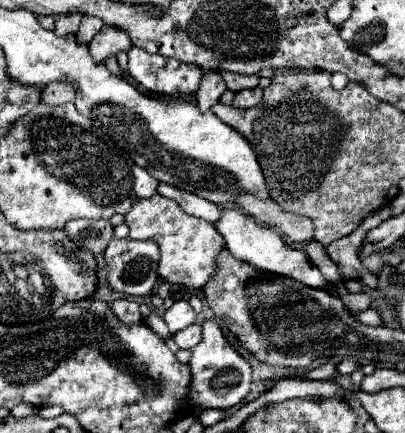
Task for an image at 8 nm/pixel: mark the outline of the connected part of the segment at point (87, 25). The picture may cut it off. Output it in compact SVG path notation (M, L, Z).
M84 16L82 18L82 24L80 24L80 30L78 30L78 44L90 44L90 40L102 30L102 20L98 18L92 18L92 16Z

